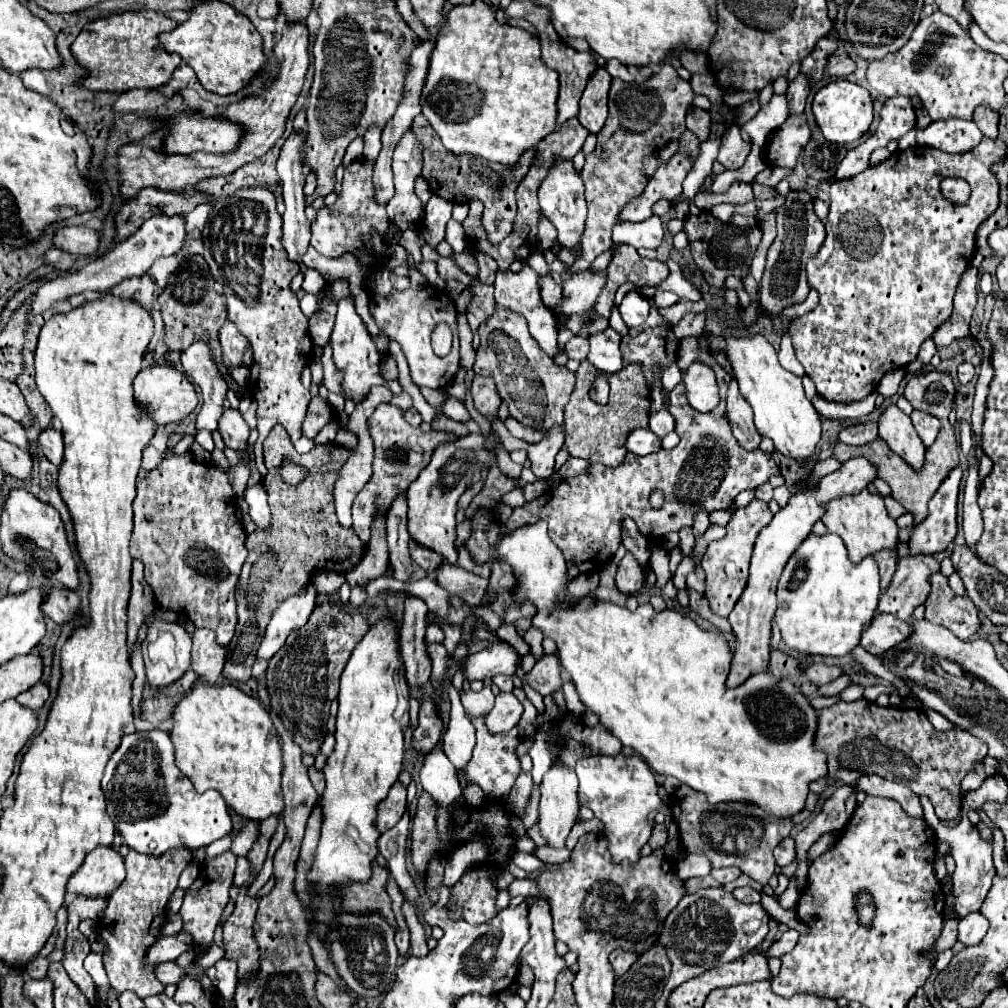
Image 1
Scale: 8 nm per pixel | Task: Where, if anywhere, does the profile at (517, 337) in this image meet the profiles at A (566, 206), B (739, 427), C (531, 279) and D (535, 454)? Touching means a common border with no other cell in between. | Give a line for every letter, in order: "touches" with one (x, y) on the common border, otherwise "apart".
A: apart
B: apart
C: touches (527, 327)
D: touches (552, 427)

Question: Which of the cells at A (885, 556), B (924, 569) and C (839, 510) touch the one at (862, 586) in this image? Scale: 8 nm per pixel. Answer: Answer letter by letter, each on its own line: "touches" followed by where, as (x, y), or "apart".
A: touches (878, 571)
B: touches (878, 601)
C: touches (846, 548)

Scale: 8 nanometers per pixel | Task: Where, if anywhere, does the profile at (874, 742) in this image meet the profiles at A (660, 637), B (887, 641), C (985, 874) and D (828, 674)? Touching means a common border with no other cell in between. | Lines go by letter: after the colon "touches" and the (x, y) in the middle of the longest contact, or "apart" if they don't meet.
A: touches (822, 750)
B: apart
C: touches (933, 808)
D: apart

